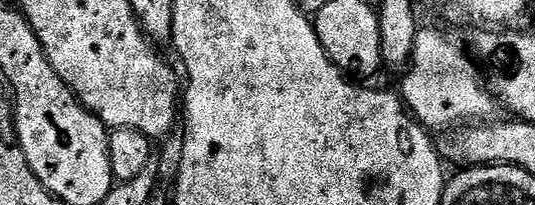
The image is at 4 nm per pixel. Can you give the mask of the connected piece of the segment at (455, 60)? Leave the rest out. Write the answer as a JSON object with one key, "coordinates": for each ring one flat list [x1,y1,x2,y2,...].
{"coordinates":[[433,28,418,31,413,54,401,77,399,95,406,109,418,124,429,130,449,128,460,120,472,121,477,108,489,104,490,93,481,89,476,66,465,57,464,50,455,41,448,40]]}

